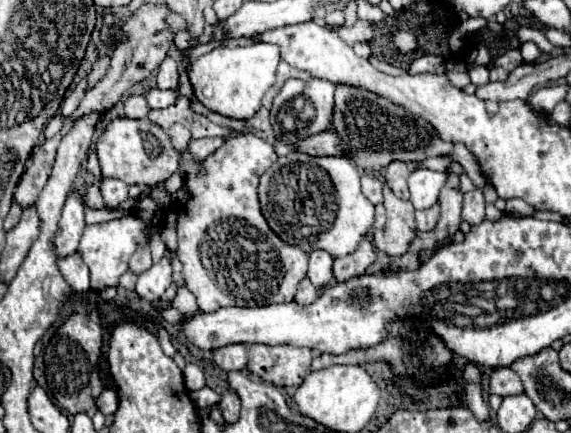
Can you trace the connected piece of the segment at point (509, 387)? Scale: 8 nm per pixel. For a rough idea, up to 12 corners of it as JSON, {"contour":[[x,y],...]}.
{"contour":[[510,367],[490,375],[490,393],[508,397],[524,393],[520,377]]}

